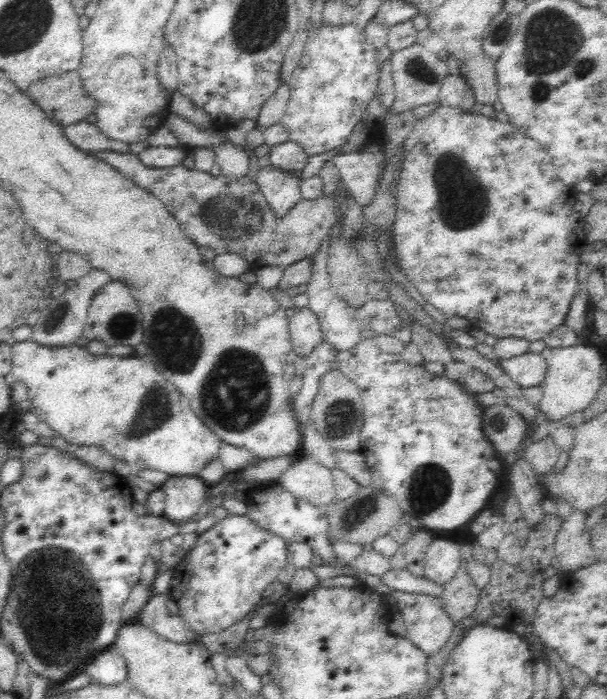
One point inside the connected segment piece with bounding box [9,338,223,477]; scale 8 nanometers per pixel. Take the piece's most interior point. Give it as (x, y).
(122, 404)

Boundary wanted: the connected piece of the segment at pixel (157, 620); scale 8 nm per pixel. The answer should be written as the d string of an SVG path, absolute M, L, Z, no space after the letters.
M171 590L162 594L153 594L136 621L152 629L152 632L175 644L198 643L201 636L188 629L180 614L172 615L168 611L168 600L172 598Z

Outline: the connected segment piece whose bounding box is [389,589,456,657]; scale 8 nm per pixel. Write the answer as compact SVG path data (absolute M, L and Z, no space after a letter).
M399 589L389 592L403 615L407 629L405 638L416 648L429 657L448 644L456 625L444 611L439 597Z

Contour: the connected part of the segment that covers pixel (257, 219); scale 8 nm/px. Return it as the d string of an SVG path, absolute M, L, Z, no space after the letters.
M99 151L92 156L106 162L162 201L186 236L198 246L211 248L217 255L235 252L248 261L251 271L268 264L285 269L306 256L313 258L318 246L337 222L334 204L340 200L338 194L342 189L314 200L303 198L286 216L276 217L260 192L257 181L252 181L247 174L242 178L212 176L209 172L188 169L182 163L176 167L149 168L132 153Z

